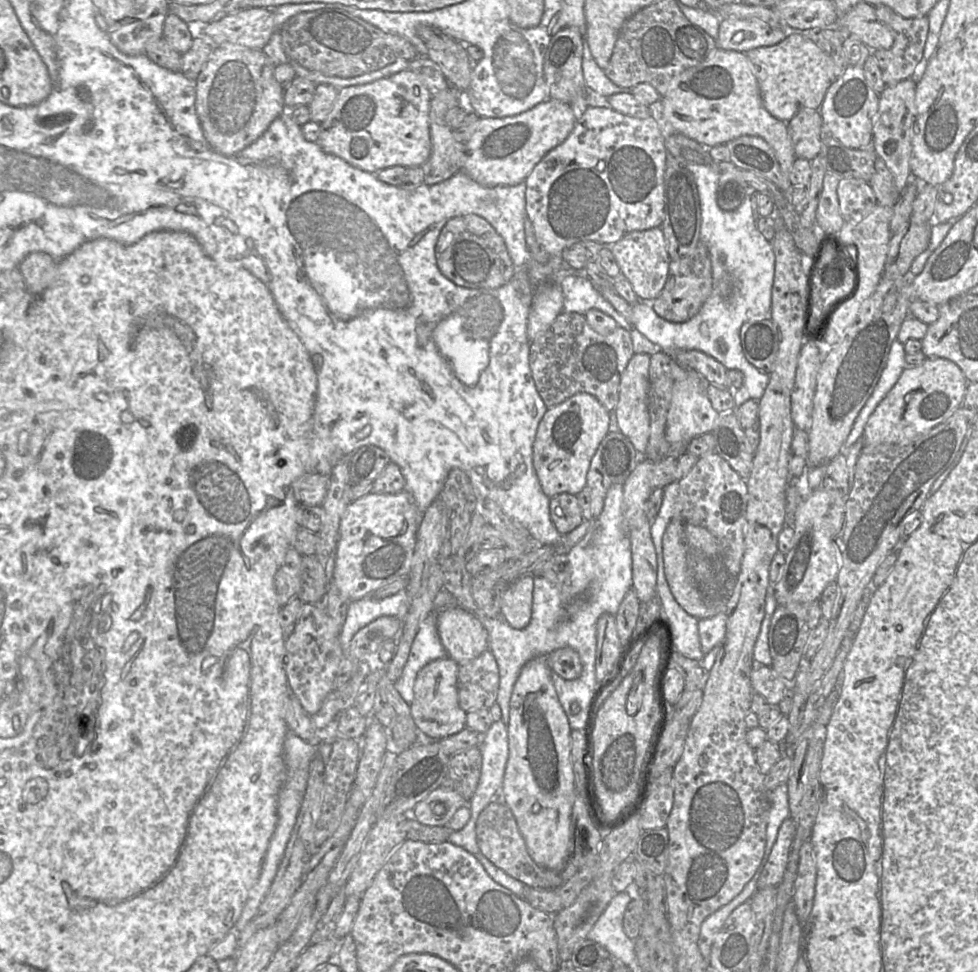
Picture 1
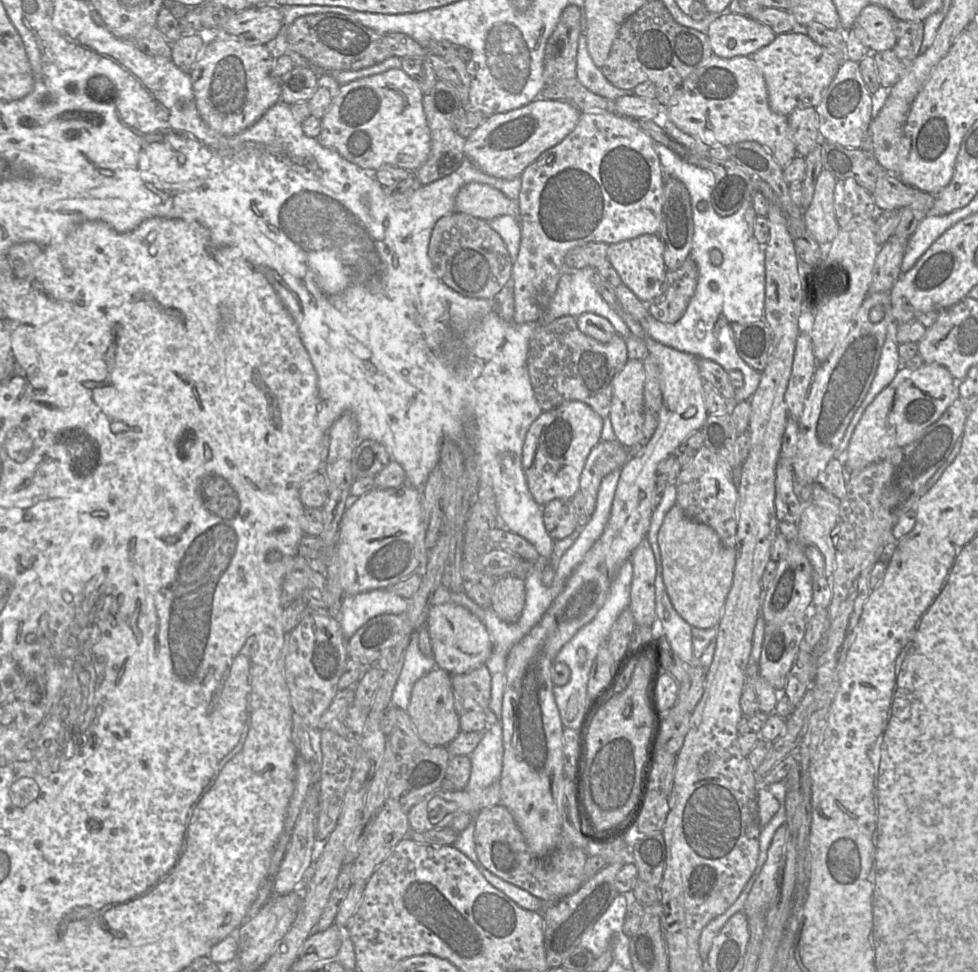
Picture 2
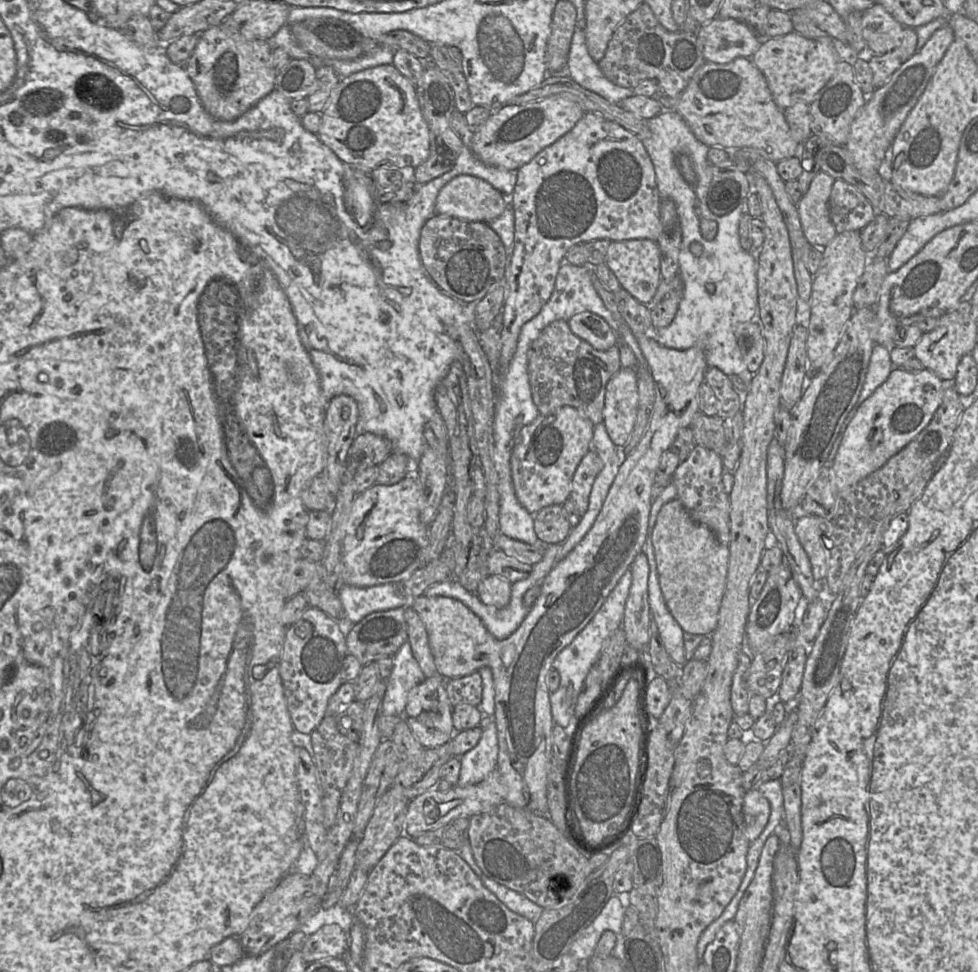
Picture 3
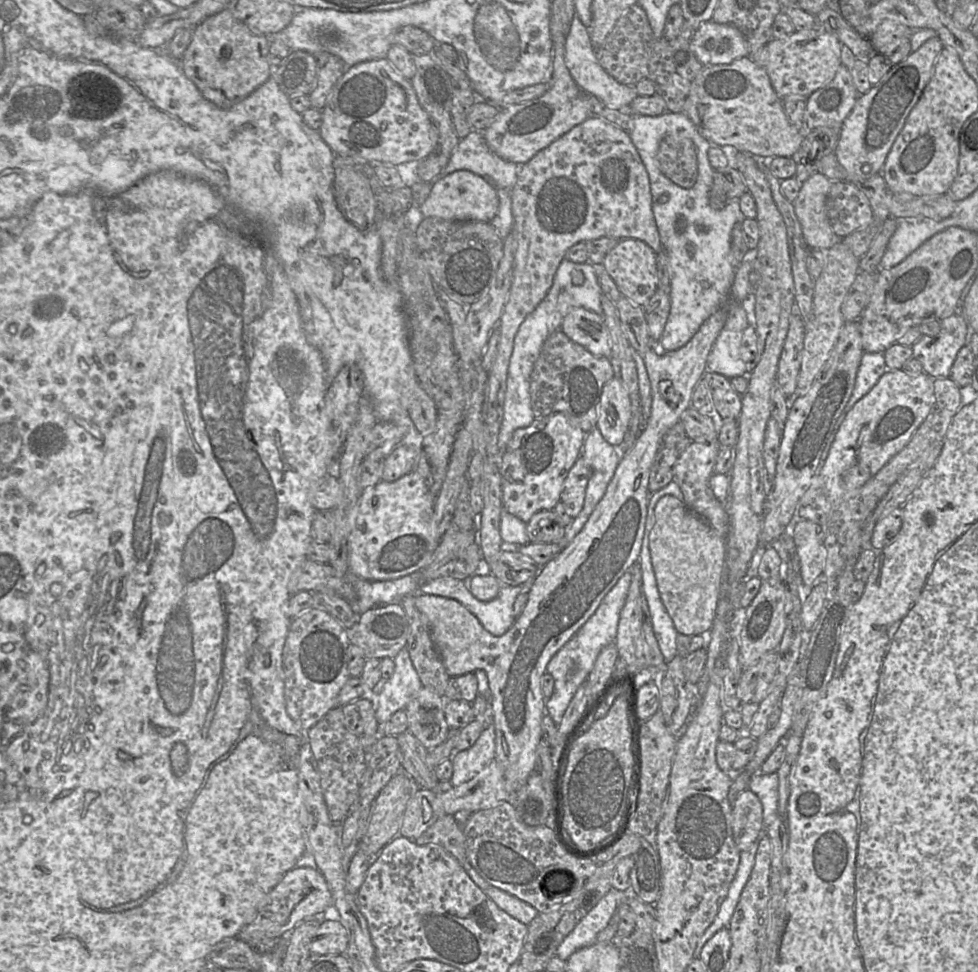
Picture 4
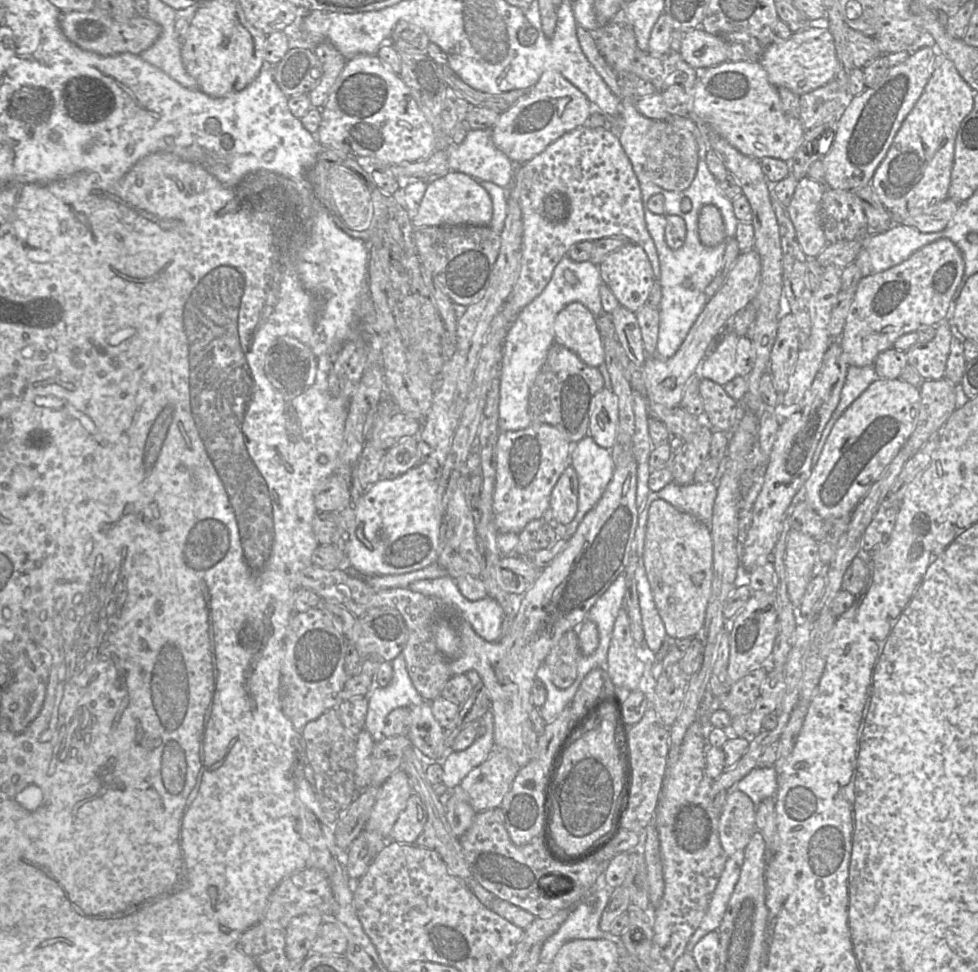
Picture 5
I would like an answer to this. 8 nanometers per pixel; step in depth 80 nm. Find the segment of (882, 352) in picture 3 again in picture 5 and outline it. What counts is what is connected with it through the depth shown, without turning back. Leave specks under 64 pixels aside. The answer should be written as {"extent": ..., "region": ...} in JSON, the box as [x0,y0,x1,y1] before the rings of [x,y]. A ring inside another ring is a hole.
{"extent":[818,365,878,447],"region":[[[873,365],[848,367],[845,383],[841,390],[839,403],[824,428],[818,447],[824,446],[833,425],[839,417],[877,378],[878,377]]]}

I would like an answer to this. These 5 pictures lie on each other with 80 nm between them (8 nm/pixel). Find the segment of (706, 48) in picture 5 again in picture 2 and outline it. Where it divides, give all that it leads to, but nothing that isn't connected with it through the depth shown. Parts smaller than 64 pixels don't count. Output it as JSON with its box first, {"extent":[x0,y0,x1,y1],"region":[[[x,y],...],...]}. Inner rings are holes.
{"extent":[707,12,777,59],"region":[[[724,12],[711,22],[707,36],[713,55],[730,59],[751,57],[773,42],[777,35],[770,27],[751,17]]]}

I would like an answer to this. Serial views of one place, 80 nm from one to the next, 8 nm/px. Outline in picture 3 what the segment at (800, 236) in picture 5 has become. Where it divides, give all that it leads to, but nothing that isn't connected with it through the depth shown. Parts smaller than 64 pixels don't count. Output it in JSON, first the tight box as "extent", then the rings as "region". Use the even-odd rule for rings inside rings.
{"extent":[796,171,838,247],"region":[[[819,171],[796,205],[805,238],[814,246],[826,247],[838,234],[829,210],[834,181],[827,173]]]}

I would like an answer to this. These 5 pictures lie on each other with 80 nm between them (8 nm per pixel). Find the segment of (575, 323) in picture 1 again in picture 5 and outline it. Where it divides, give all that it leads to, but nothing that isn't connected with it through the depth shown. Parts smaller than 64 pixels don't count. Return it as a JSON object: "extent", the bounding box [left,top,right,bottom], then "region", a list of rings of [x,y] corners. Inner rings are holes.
{"extent":[528,342,604,443],"region":[[[554,342],[530,390],[528,411],[532,424],[549,424],[557,428],[568,442],[577,443],[589,433],[591,401],[594,395],[604,387],[604,378],[598,368],[588,366],[577,354]]]}

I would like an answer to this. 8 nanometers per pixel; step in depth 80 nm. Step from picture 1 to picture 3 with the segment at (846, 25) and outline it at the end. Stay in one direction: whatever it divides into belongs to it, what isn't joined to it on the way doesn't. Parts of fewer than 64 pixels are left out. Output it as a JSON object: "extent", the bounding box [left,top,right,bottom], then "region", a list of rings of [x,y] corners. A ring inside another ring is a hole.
{"extent":[862,4,904,55],"region":[[[880,4],[862,12],[863,37],[871,55],[883,55],[897,48],[903,40],[904,27]]]}

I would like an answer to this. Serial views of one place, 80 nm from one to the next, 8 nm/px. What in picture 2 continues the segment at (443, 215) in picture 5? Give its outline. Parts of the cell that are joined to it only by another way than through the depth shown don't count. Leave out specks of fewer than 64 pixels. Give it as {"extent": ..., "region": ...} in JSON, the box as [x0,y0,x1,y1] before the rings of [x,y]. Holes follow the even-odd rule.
{"extent":[455,182,519,221],"region":[[[473,182],[463,186],[455,198],[455,211],[486,221],[509,214],[519,218],[518,202],[490,185]]]}

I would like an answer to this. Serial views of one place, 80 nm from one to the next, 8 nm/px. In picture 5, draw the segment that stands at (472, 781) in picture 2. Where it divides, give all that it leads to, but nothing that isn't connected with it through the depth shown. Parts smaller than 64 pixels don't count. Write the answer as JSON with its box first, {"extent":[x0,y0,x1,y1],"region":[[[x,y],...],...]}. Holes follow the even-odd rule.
{"extent":[438,708,495,790],"region":[[[491,708],[479,718],[479,723],[486,727],[484,735],[476,737],[467,749],[450,750],[442,759],[438,759],[443,768],[442,782],[449,790],[457,787],[473,768],[483,763],[495,747],[494,716]]]}

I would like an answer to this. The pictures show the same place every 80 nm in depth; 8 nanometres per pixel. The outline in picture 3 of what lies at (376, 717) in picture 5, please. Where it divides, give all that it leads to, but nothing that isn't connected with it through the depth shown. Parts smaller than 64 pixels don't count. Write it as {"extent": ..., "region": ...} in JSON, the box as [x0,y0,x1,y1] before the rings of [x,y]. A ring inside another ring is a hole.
{"extent":[382,641,425,716],"region":[[[406,641],[393,656],[393,670],[386,680],[382,714],[403,716],[410,691],[425,680],[410,643]]]}

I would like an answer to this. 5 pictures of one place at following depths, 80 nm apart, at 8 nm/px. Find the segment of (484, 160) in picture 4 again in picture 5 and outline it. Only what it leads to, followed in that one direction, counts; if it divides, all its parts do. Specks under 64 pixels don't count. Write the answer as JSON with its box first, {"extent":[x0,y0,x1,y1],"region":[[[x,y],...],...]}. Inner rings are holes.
{"extent":[448,129,516,189],"region":[[[470,129],[463,142],[452,145],[448,152],[450,172],[459,171],[478,181],[489,181],[506,189],[512,186],[516,165],[495,146],[491,129]]]}

